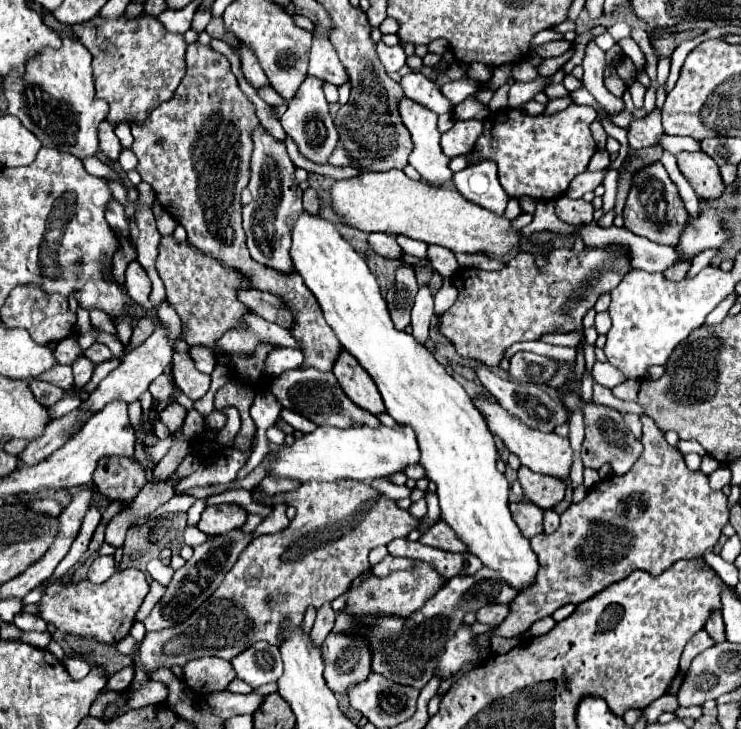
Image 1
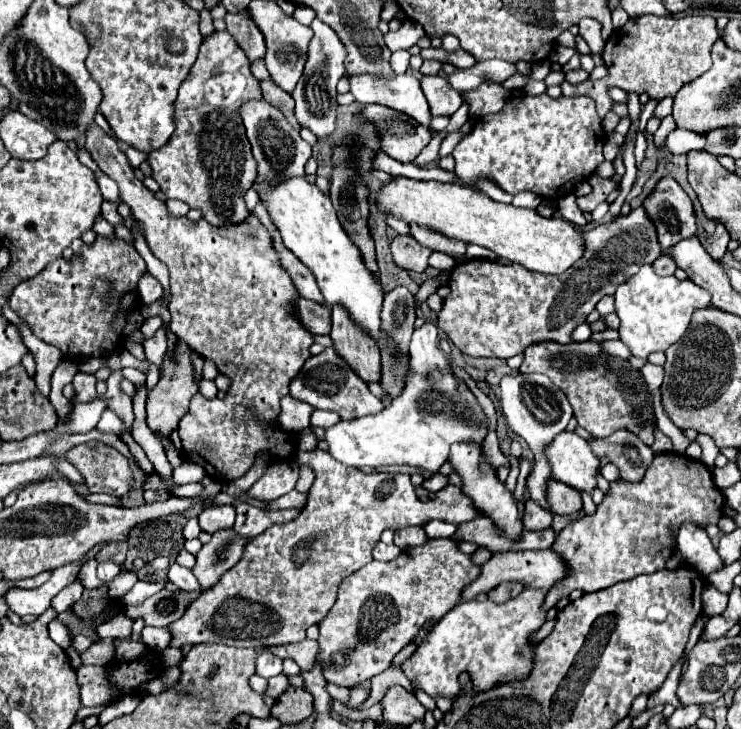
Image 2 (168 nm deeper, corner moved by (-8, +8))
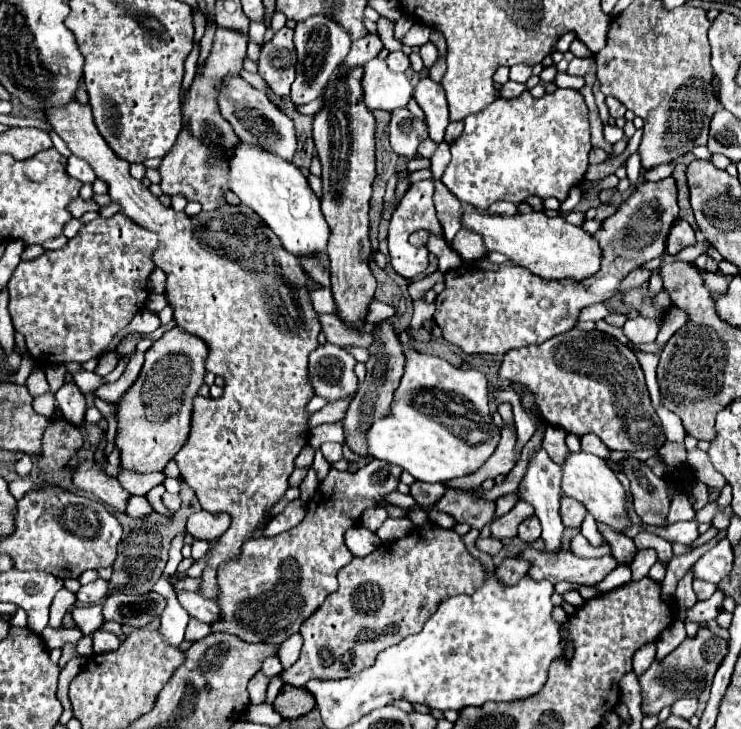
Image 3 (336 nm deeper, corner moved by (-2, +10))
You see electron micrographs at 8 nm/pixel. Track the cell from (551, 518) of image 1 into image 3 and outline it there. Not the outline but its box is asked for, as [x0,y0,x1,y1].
[491,500,533,540]

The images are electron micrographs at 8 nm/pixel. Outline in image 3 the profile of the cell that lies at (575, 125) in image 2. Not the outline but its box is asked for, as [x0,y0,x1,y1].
[441,88,591,210]

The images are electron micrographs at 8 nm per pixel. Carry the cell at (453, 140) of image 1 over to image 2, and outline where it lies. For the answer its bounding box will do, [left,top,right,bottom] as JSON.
[439,132,463,156]

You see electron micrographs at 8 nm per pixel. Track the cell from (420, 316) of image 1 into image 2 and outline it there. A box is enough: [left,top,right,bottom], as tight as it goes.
[325,322,489,474]

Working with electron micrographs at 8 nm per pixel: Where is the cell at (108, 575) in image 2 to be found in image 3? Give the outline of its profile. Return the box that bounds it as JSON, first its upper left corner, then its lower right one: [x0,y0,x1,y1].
[77,578,109,606]

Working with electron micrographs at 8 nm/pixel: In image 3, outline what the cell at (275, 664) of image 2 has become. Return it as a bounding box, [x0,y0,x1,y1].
[261,656,283,678]

